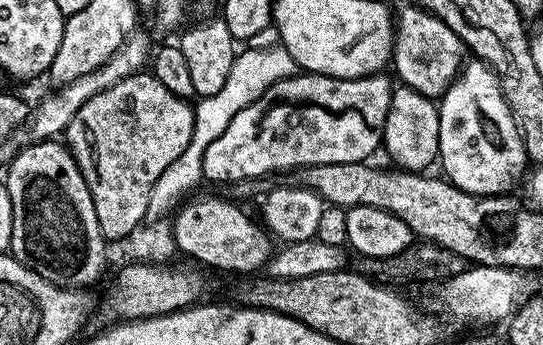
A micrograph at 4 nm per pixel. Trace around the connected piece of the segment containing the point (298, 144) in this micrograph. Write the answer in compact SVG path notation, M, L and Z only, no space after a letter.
M304 72L275 82L259 99L249 103L233 115L225 131L214 139L204 151L203 176L207 181L255 181L266 173L278 169L298 171L309 165L325 163L357 163L371 159L383 144L383 128L391 110L392 78L387 75L374 77L323 77L320 73Z

